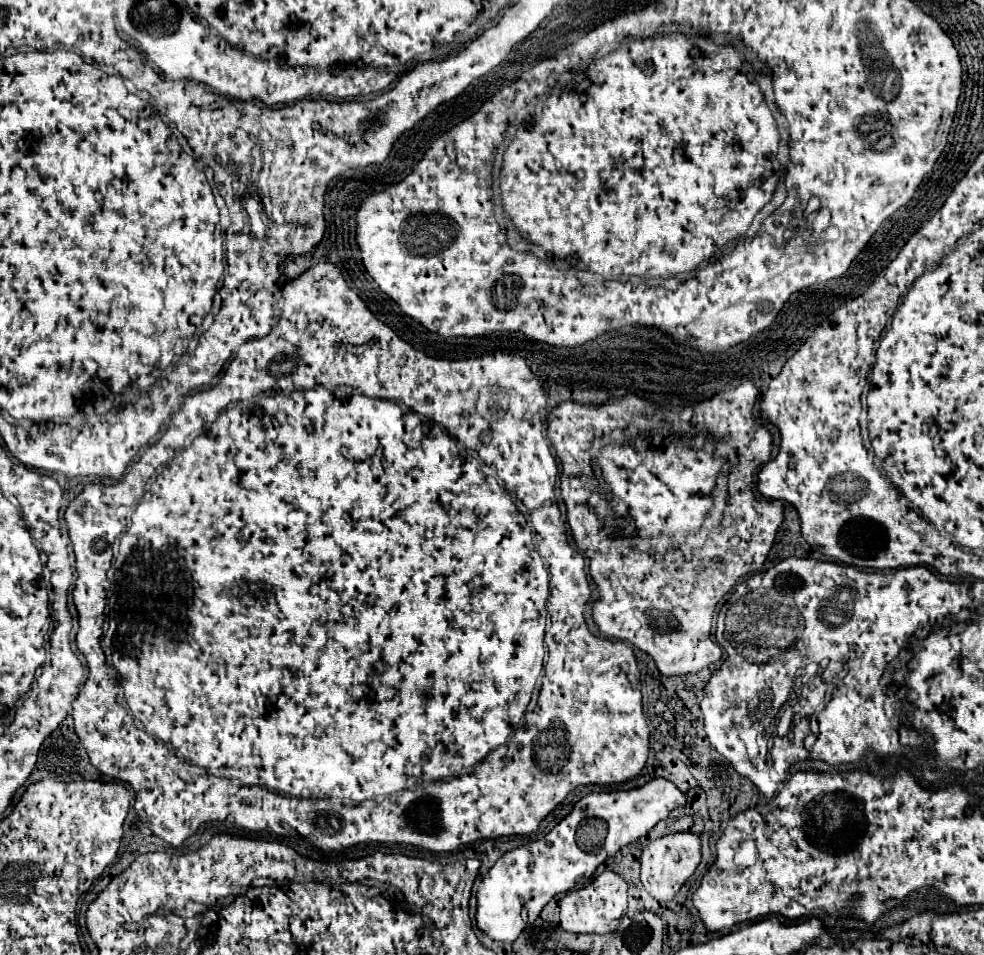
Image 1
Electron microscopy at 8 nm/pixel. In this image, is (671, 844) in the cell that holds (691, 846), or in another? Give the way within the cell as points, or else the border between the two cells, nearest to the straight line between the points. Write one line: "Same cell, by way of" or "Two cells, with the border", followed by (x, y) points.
Same cell, by way of (681, 841)

